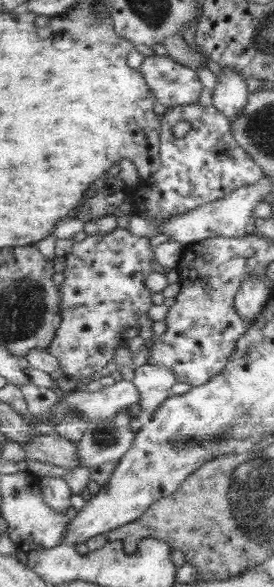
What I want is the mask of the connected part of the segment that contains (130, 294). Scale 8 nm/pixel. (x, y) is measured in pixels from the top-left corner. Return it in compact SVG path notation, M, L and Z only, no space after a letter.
M118 227L106 235L90 235L83 241L73 243L71 252L65 257L64 281L61 290L61 328L58 329L48 351L60 361L60 370L67 380L84 377L88 379L108 363L116 359L116 349L127 346L132 339L142 335L140 317L148 319L150 309L154 307L152 291L146 287L146 279L156 271L155 248L150 239L132 234L127 228Z

